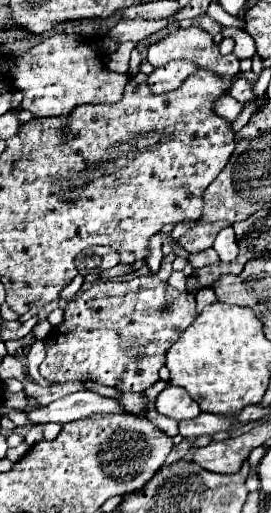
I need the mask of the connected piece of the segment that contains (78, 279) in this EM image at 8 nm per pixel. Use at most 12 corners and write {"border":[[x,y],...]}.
{"border":[[77,275],[60,293],[60,299],[71,300],[84,281]]}

